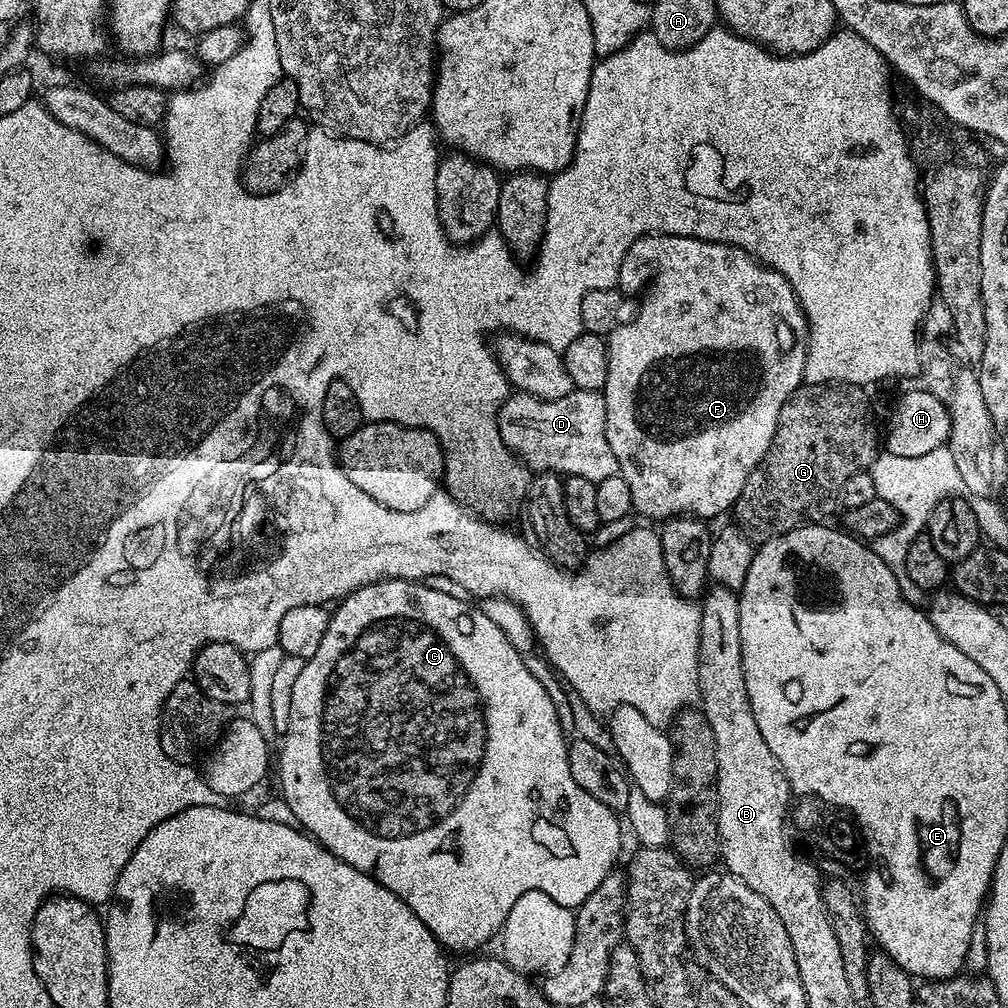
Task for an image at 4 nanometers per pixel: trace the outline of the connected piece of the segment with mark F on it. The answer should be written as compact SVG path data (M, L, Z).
M649 234L638 238L630 250L626 250L624 261L620 267L619 287L640 288L643 284L652 285L640 304L640 313L632 321L621 322L608 333L608 369L606 370L606 386L602 390L606 402L606 442L614 450L614 458L618 458L619 475L626 478L632 495L632 507L641 512L648 520L665 522L676 516L709 518L733 507L736 499L742 494L742 486L746 486L746 478L762 462L766 450L772 445L772 439L778 426L778 414L782 414L782 406L805 383L804 367L808 357L808 320L800 306L800 299L794 294L790 282L780 272L761 264L755 256L735 248L732 244L719 244L709 240L699 240L693 236L665 236Z

